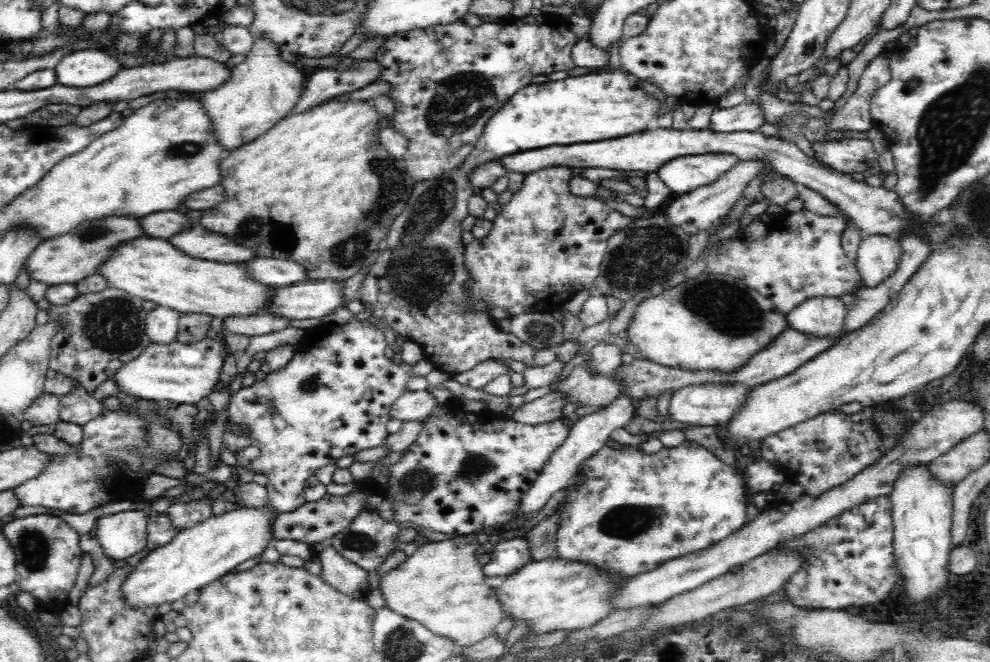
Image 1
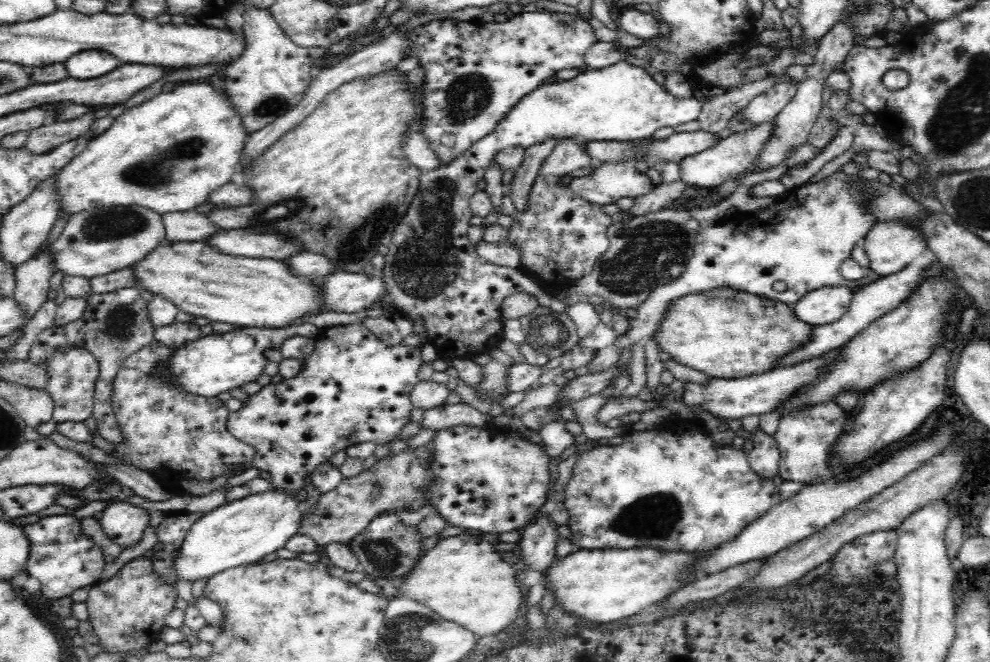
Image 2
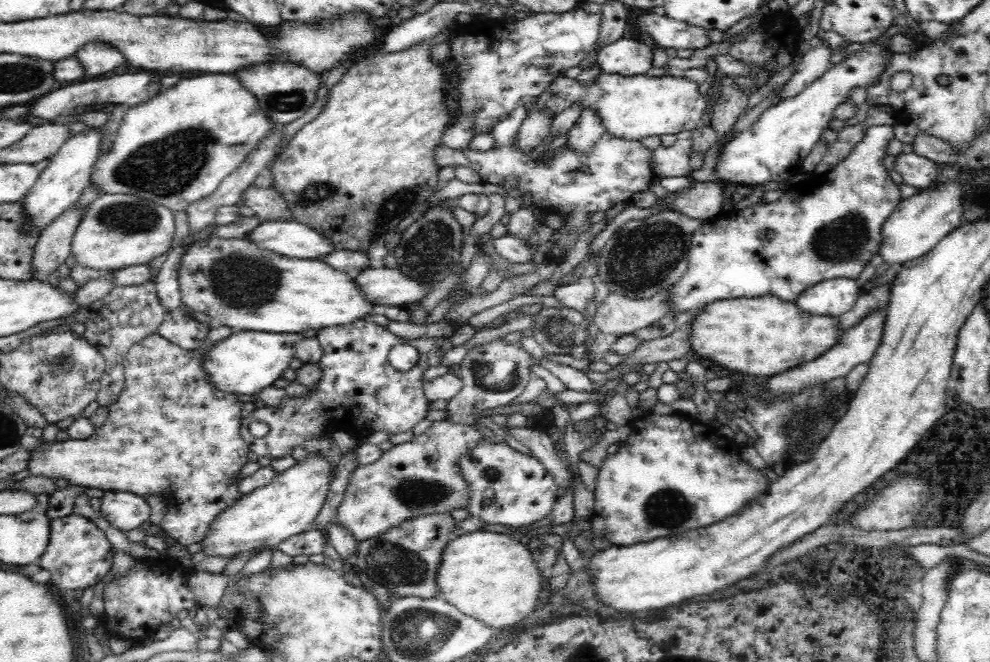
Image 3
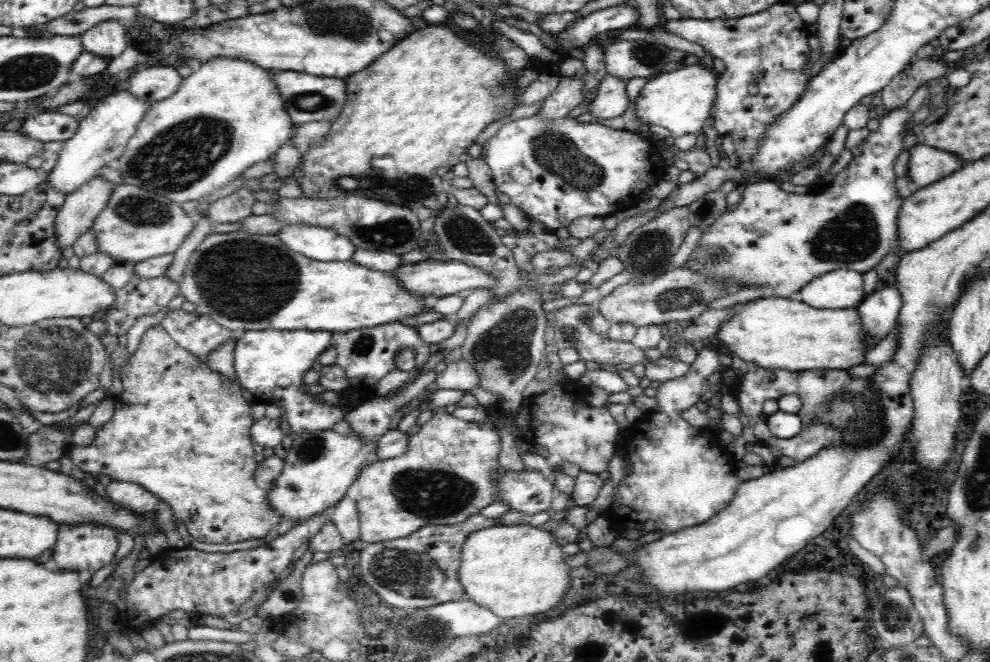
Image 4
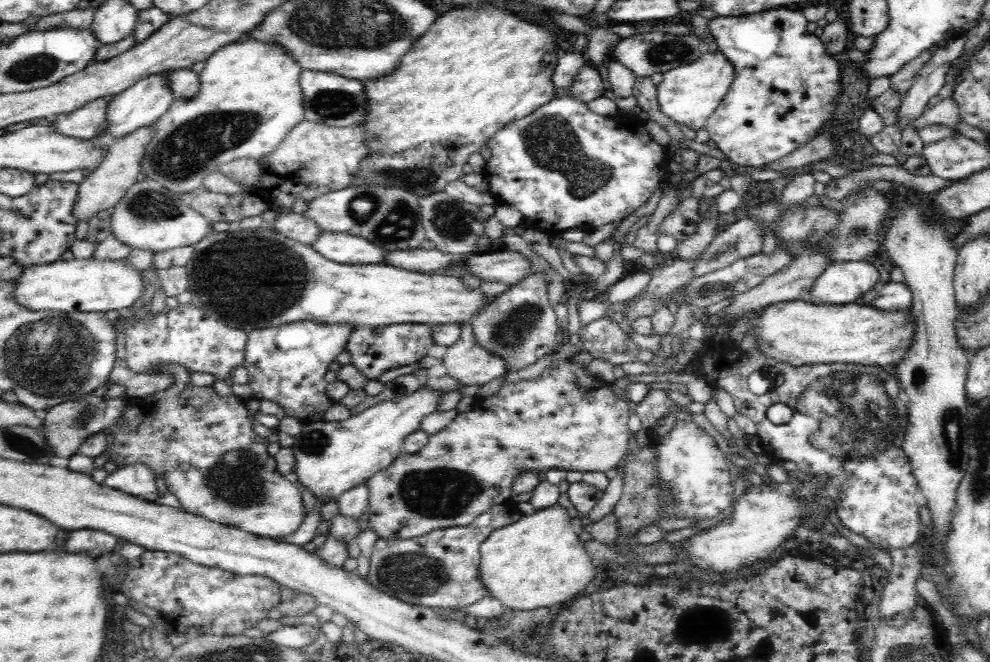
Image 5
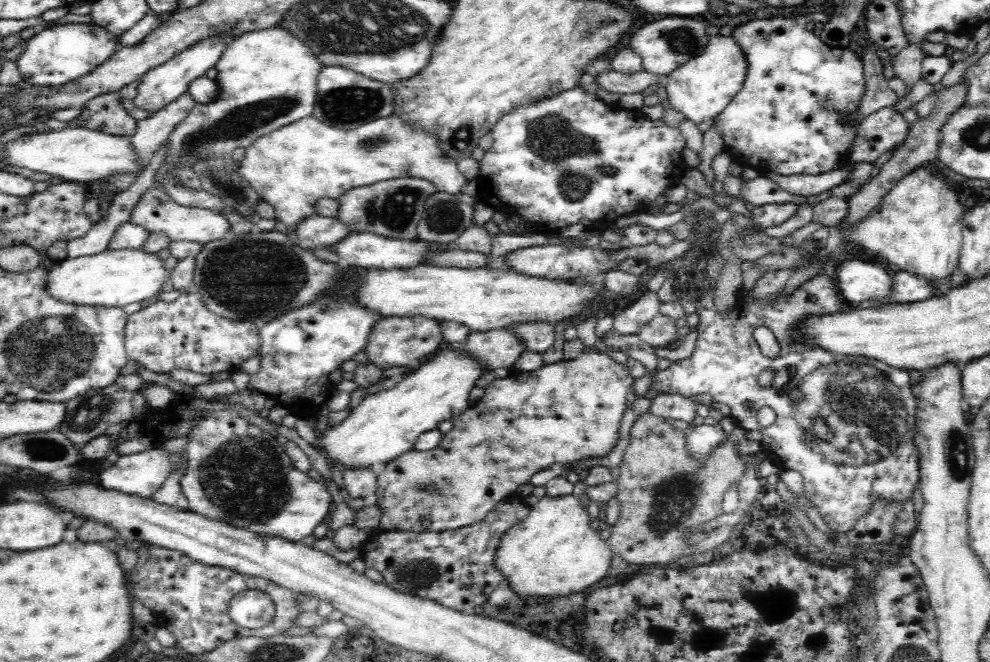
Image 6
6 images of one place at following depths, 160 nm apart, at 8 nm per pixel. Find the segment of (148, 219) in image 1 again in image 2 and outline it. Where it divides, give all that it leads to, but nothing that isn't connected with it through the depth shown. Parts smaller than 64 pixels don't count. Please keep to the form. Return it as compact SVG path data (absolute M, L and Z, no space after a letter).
M201 209L166 212L166 214L160 214L160 217L166 229L165 240L170 243L206 240L208 236L212 236L220 229Z

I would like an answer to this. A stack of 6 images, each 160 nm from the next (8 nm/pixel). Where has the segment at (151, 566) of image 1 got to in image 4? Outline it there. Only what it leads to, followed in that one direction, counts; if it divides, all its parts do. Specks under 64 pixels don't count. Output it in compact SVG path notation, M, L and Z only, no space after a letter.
M333 429L306 431L301 435L295 435L291 449L283 460L284 466L280 470L280 474L276 476L276 480L272 482L270 489L267 490L268 507L278 509L278 513L282 515L282 519L298 522L298 524L310 517L316 515L322 516L322 512L328 507L334 507L344 497L346 490L355 481L359 471L373 460L371 455L372 452L375 452L375 449L376 441L362 443L354 432L348 437L341 436Z

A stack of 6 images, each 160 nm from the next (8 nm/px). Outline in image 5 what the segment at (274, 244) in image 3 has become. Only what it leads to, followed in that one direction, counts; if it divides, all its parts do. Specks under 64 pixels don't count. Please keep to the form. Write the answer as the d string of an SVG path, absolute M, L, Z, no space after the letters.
M324 230L318 232L318 238L314 238L310 247L326 260L352 265L382 263L387 252L364 237Z

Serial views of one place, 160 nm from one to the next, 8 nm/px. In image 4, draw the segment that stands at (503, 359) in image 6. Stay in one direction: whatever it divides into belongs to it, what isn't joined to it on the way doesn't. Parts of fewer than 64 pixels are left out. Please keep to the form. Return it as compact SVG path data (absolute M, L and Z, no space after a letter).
M460 358L457 363L448 363L445 370L437 373L434 378L436 388L444 390L472 390L478 384L479 376L472 364Z

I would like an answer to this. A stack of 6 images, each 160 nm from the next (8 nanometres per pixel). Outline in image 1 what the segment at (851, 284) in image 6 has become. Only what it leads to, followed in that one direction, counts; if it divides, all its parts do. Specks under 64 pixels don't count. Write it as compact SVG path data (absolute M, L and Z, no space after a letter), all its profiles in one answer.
M814 297L792 309L787 324L797 332L836 340L844 336L846 305L836 297Z

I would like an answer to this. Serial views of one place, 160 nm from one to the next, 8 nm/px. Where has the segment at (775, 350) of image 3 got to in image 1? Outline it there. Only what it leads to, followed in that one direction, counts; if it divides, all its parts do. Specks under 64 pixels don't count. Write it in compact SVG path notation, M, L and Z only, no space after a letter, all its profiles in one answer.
M728 274L699 275L660 293L640 302L628 322L626 337L623 336L644 360L654 364L682 370L733 372L744 367L756 352L766 348L789 326L787 315L768 298Z

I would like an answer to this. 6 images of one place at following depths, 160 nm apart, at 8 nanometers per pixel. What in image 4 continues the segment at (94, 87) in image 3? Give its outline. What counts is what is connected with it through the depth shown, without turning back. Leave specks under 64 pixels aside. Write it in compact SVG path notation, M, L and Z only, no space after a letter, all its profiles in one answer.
M154 66L135 73L123 90L153 103L172 96L181 82L175 66Z

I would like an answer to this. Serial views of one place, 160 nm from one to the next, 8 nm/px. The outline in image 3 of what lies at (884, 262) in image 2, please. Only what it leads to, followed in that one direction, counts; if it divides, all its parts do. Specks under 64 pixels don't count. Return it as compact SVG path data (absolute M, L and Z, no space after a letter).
M948 181L937 185L931 191L919 192L908 199L901 200L896 210L886 219L880 234L880 247L877 260L889 265L901 264L924 256L930 252L940 240L962 224L963 192L956 181Z

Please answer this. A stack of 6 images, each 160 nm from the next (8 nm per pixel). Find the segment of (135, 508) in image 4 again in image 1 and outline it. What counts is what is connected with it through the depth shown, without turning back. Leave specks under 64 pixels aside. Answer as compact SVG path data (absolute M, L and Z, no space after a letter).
M130 510L97 518L95 536L104 555L124 561L147 547L147 517L144 511Z

